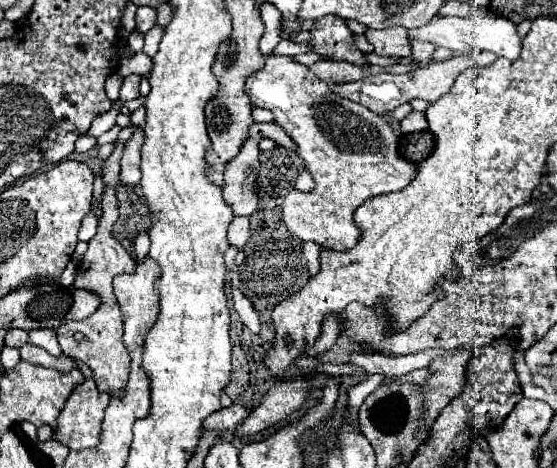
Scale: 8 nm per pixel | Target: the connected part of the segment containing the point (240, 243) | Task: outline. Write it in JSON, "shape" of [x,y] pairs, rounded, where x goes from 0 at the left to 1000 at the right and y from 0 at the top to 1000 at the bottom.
{"shape":[[[420,464],[413,485],[409,485],[409,515],[413,524],[424,524],[424,528],[438,528],[438,519],[445,515],[449,506],[449,485],[445,485],[445,464]]]}

